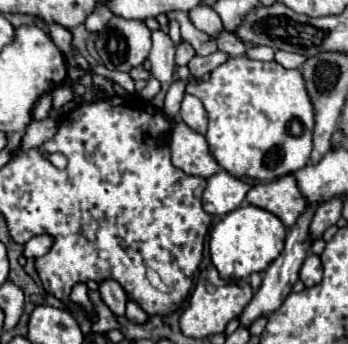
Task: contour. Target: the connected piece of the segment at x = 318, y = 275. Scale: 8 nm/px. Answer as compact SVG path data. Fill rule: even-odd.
M308 254L302 268L300 268L300 280L306 286L314 286L322 280L322 264L320 264L320 256L316 254Z

